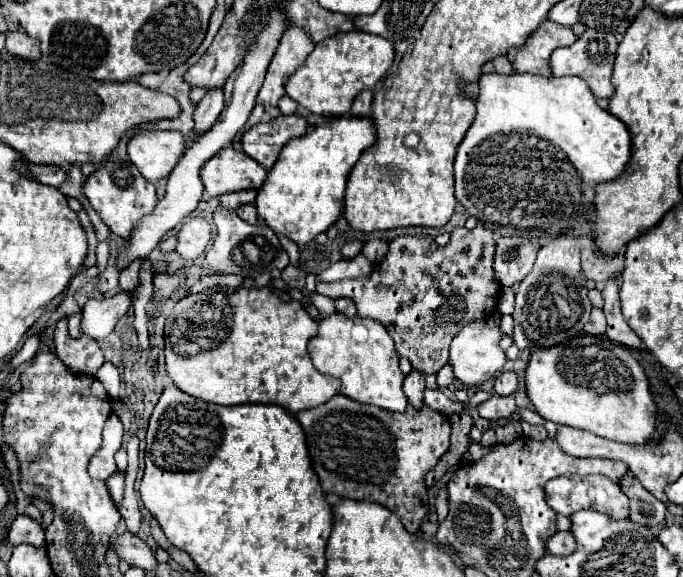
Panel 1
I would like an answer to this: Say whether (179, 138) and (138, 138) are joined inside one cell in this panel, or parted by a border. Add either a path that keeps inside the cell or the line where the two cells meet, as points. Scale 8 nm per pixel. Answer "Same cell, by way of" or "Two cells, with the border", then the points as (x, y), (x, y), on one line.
Same cell, by way of (159, 142)

